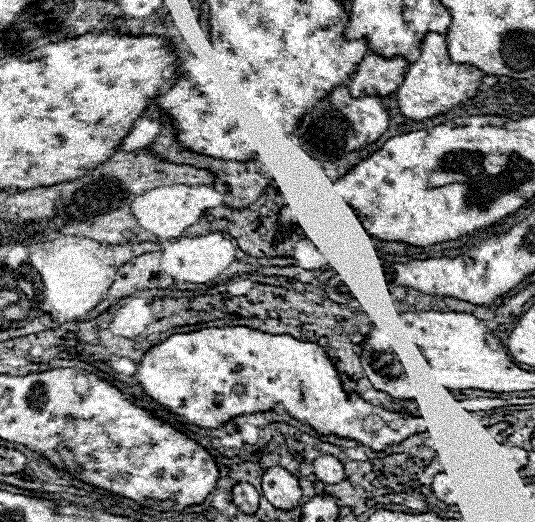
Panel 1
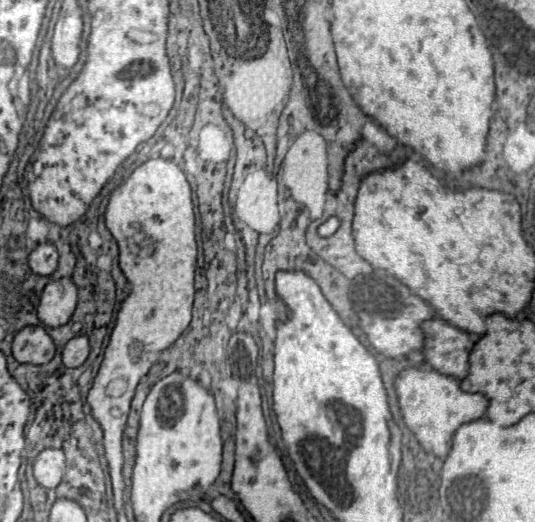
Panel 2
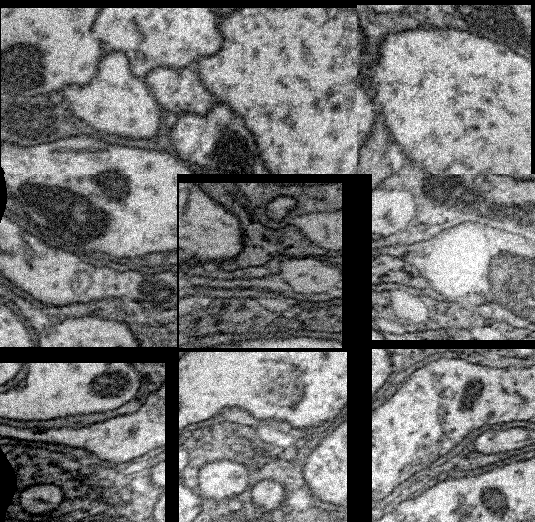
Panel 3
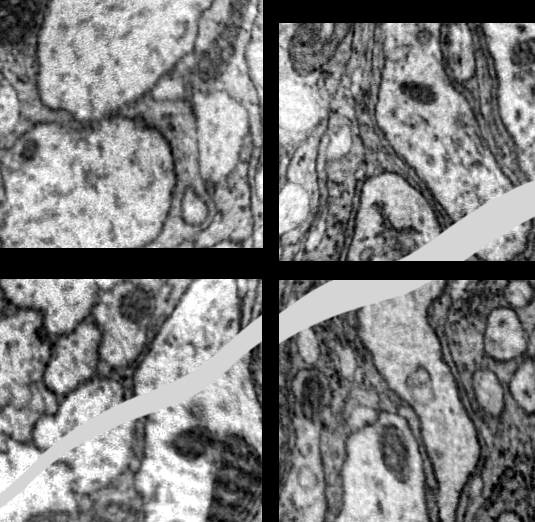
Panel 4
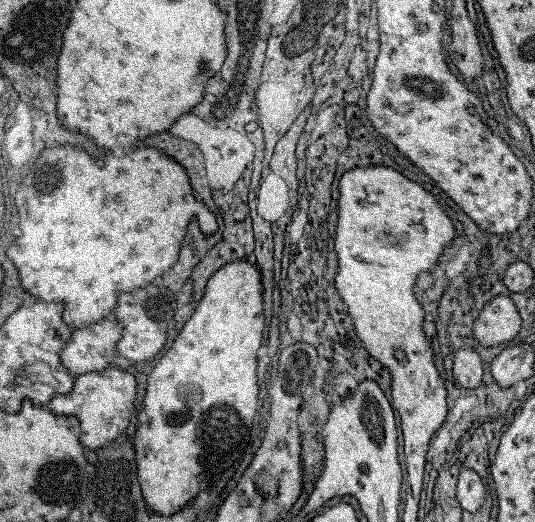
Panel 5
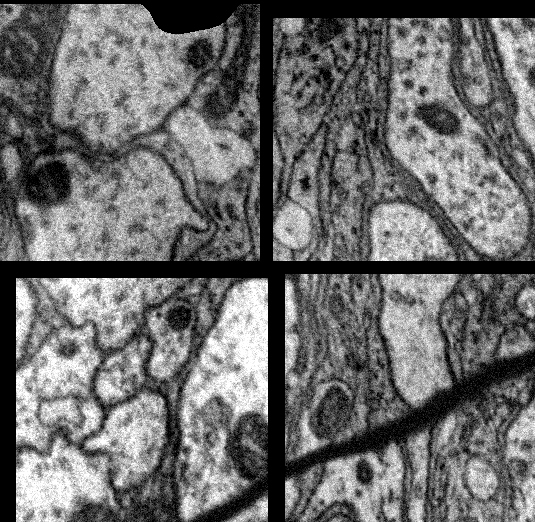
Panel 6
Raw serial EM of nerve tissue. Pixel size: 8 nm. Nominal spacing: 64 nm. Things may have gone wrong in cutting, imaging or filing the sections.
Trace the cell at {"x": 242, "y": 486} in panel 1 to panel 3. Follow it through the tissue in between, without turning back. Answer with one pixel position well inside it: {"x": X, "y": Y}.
{"x": 267, "y": 495}

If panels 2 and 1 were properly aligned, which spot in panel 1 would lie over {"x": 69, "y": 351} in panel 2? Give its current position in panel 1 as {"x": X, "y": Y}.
{"x": 330, "y": 477}

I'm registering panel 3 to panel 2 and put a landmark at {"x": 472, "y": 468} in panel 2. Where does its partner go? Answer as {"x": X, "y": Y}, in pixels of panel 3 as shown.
{"x": 48, "y": 58}

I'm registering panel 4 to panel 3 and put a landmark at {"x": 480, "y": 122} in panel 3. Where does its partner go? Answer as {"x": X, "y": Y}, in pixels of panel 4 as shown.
{"x": 130, "y": 14}

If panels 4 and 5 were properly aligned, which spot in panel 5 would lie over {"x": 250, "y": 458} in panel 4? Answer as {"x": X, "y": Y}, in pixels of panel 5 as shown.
{"x": 235, "y": 432}

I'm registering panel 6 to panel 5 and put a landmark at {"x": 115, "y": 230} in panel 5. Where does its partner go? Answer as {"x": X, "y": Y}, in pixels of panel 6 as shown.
{"x": 110, "y": 238}

